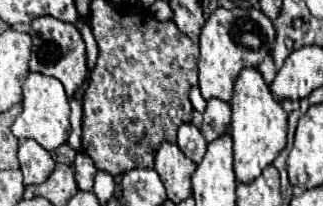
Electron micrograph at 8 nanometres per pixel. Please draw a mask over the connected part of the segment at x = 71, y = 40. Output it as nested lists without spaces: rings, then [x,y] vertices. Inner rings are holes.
[[[36,17],[32,21],[30,29],[32,37],[32,59],[30,59],[30,71],[38,71],[42,75],[56,77],[68,95],[74,95],[74,91],[86,81],[88,77],[88,67],[86,67],[86,49],[84,49],[84,39],[80,31],[72,23],[64,23],[54,17]]]

